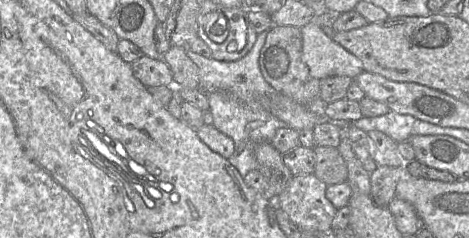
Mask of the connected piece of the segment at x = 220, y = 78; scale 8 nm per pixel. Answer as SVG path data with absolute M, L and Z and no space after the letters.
M268 31L257 34L256 41L249 52L239 60L219 61L206 58L190 49L186 53L199 70L200 89L207 94L213 115L213 126L233 139L234 154L228 161L244 177L251 170L257 169L254 147L261 142L271 142L276 131L286 126L265 106L267 95L274 92L264 79L259 67L259 55L264 46Z

